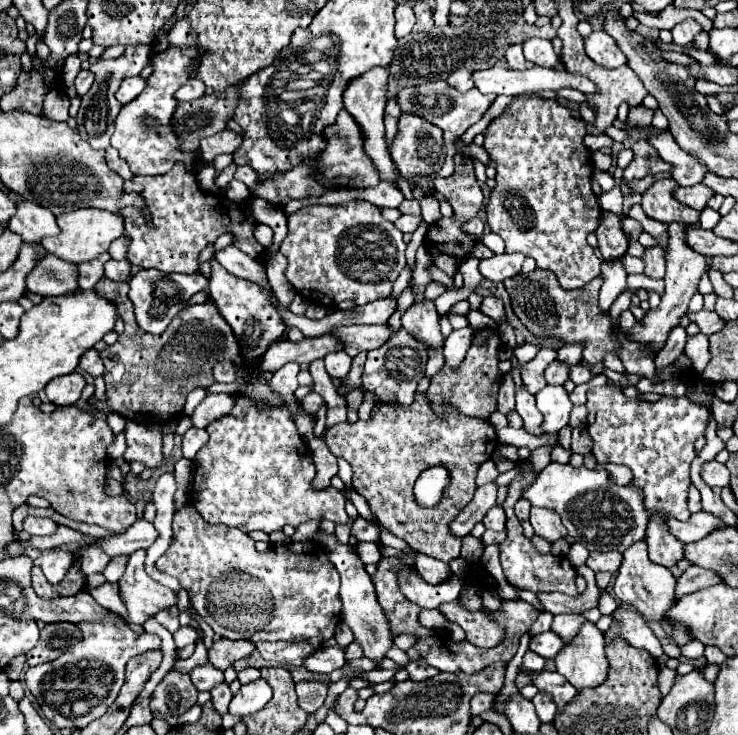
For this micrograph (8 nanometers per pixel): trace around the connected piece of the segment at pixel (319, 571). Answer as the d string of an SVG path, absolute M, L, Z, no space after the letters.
M185 505L173 517L173 533L175 541L167 549L163 557L157 561L157 569L179 579L181 587L189 587L189 597L199 613L199 617L221 637L225 639L245 639L251 643L257 641L303 641L323 643L333 637L335 627L341 615L339 603L339 573L331 567L327 555L323 555L323 547L315 545L315 541L291 543L285 547L269 547L259 553L253 545L253 539L227 525L209 525L195 511L195 507Z

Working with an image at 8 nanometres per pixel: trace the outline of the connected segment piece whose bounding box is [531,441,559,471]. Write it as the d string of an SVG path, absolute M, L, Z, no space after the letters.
M559 441L533 449L533 453L531 453L531 463L535 465L535 471L541 471L547 463L551 463L551 451L553 451L555 445L559 445Z

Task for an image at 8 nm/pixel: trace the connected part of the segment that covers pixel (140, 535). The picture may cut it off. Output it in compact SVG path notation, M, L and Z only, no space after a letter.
M137 519L137 523L133 523L127 531L111 537L101 537L95 541L107 551L109 557L117 557L117 555L131 555L137 549L149 549L149 545L155 539L157 539L157 529L153 527L153 523Z

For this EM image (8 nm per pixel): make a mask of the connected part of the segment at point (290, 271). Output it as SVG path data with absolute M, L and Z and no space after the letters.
M349 201L333 207L311 205L289 215L289 233L283 239L279 251L289 259L285 275L293 289L309 303L335 307L345 299L351 299L357 305L365 305L391 295L393 281L405 267L405 247L403 233L391 221L383 219L379 207L367 201Z

